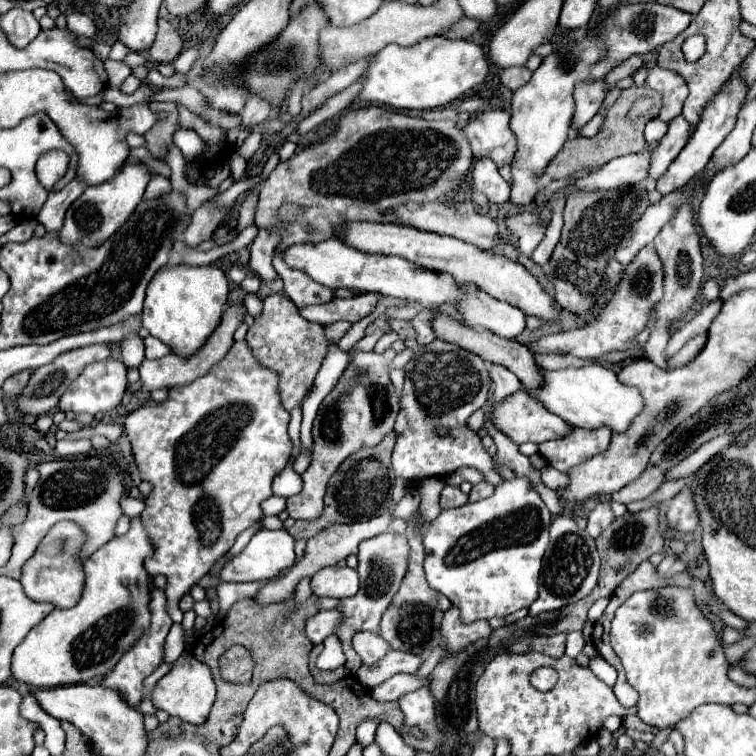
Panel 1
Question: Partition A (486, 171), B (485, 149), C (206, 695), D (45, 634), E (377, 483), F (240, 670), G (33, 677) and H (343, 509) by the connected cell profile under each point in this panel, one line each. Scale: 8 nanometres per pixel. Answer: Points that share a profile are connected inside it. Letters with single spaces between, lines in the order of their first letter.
A
B
C
D G
E H
F

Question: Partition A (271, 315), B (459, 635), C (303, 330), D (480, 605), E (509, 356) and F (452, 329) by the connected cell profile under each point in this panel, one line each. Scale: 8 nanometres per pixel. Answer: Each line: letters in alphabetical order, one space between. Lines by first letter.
A C
B
D
E F

